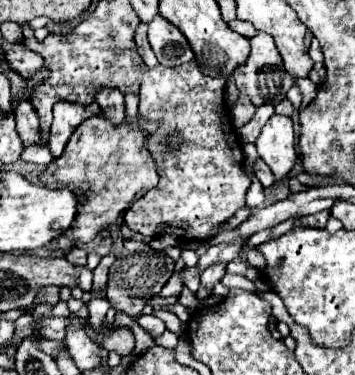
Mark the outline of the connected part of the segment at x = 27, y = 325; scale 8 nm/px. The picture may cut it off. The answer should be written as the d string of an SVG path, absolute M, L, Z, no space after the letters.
M22 314L16 322L16 338L26 338L32 334L32 328L34 328L34 318L30 314Z

